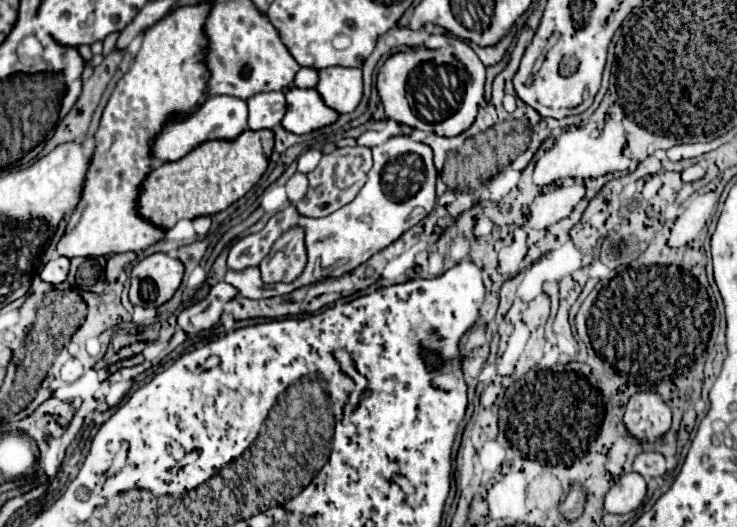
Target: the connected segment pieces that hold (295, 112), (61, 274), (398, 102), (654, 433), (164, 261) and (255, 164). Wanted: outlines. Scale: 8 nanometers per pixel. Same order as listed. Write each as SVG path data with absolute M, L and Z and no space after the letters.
M291 88L287 92L287 114L281 126L293 134L307 134L321 126L333 124L337 112L327 108L313 88Z
M57 258L57 260L51 260L45 264L45 268L39 272L41 280L43 282L49 282L49 284L61 284L67 280L67 272L69 272L69 260L67 258Z
M411 48L389 56L379 68L377 90L387 118L403 126L435 132L437 136L457 136L469 130L479 110L467 68L453 54L431 48Z
M637 392L629 398L623 420L631 436L653 442L671 428L671 410L657 392Z
M163 252L151 254L137 262L131 270L131 304L143 308L159 308L165 304L183 280L183 264Z
M243 132L237 140L209 140L189 152L183 160L161 164L151 170L141 184L137 212L149 224L169 232L179 220L195 220L199 216L213 216L241 196L245 196L263 176L273 152L273 132Z

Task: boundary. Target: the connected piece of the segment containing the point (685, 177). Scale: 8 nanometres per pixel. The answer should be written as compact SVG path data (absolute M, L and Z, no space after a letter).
M693 164L681 173L683 182L697 182L697 180L701 180L703 176L705 176L705 168L699 166L699 164Z

